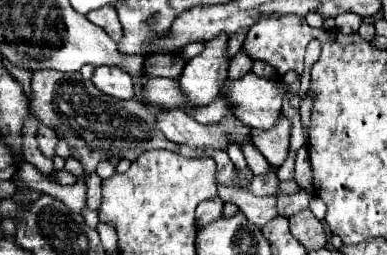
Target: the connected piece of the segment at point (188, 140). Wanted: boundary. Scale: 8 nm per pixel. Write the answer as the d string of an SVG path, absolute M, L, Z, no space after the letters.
M156 111L156 117L158 117L158 127L160 127L160 131L162 131L170 141L174 141L174 143L178 143L178 145L204 147L204 149L226 149L228 143L236 143L236 145L242 149L242 153L244 153L248 165L252 167L252 171L254 171L256 175L262 175L262 173L272 171L270 165L266 163L266 159L262 157L262 153L254 147L254 143L252 143L252 139L250 139L250 127L246 127L246 125L244 125L242 121L238 121L236 117L226 117L226 119L218 121L218 123L214 123L214 125L200 125L198 121L194 121L192 117L188 117L188 115L182 113L182 111Z

